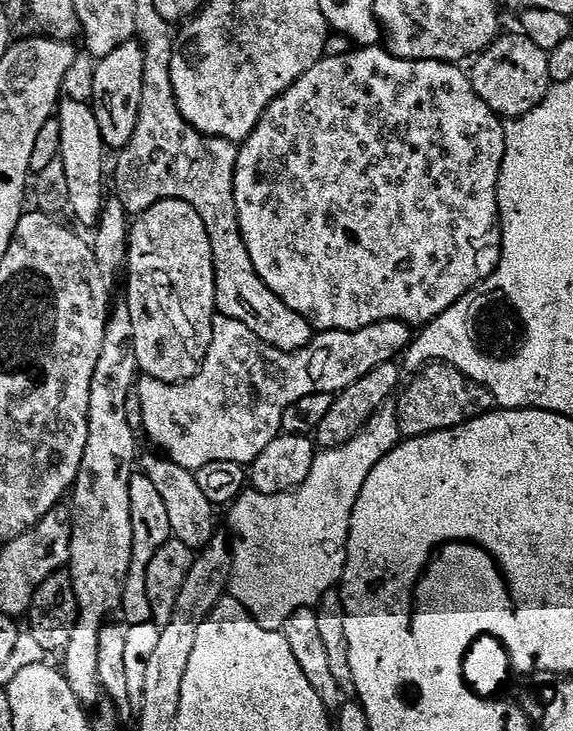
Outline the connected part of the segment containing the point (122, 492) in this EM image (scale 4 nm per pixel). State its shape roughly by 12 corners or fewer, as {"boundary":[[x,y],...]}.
{"boundary":[[127,303],[90,382],[88,445],[70,498],[78,622],[62,671],[102,698],[100,631],[132,561],[138,384]]}

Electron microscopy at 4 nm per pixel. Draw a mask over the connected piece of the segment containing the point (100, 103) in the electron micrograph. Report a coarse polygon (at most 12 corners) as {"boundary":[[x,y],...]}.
{"boundary":[[139,41],[101,57],[92,105],[107,149],[125,148],[145,80]]}

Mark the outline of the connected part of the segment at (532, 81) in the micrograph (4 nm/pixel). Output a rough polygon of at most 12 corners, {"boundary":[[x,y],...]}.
{"boundary":[[501,34],[470,79],[497,116],[519,118],[553,85],[549,53]]}

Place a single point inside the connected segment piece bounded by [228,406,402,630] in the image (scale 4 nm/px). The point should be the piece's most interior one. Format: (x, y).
(288, 551)

